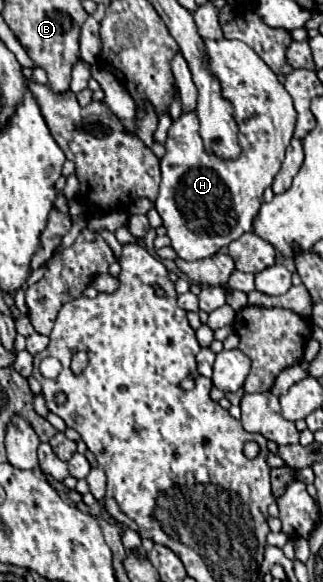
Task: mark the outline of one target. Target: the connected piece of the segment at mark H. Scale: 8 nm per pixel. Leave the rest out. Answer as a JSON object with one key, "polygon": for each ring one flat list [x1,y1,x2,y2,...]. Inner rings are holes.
{"polygon":[[205,39,205,49,211,71,221,81,223,97,233,103,233,117,239,125,239,145,243,151,237,161,223,161,207,153,199,137,195,111,183,113,171,123,165,141,167,153,161,159,161,185,155,209,167,227,171,247,185,261,215,255,221,247,227,247,245,231,251,231,251,221,255,221,263,203,263,191,273,183,283,163,297,119,291,95,249,45,237,39]]}

